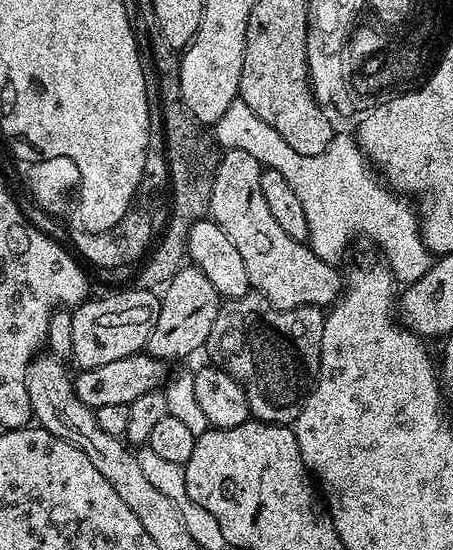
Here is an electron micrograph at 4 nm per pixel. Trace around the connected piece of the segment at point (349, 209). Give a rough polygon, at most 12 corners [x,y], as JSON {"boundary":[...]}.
{"boundary":[[252,107],[214,122],[223,150],[284,175],[306,241],[338,263],[367,237],[395,282],[430,269],[420,217],[357,144],[296,155]]}

